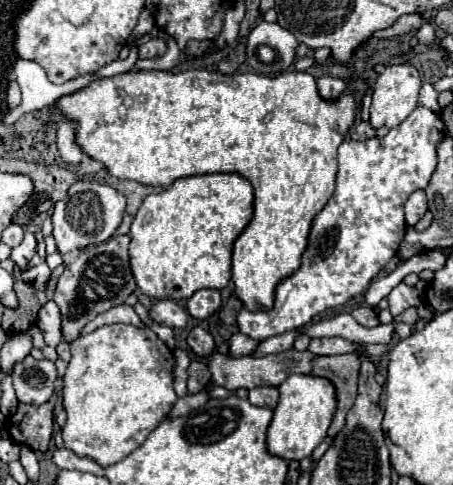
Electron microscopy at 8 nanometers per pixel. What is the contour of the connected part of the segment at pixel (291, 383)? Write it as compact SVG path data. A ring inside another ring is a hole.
M288 375L280 389L280 399L274 409L272 423L268 427L268 451L286 461L310 457L312 451L322 443L328 433L328 427L338 409L334 399L334 385L330 379L318 379L314 375Z

